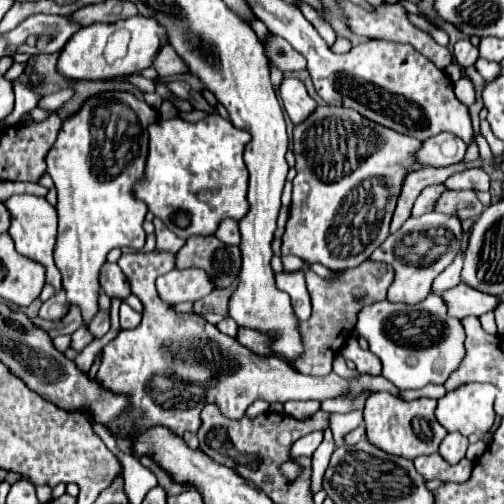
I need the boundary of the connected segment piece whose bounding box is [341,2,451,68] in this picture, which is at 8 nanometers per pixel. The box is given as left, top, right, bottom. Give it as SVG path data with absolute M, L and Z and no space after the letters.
M341 2L341 4L343 4L343 10L345 10L347 18L349 18L349 26L353 28L355 34L367 36L367 38L385 38L385 40L393 40L393 42L411 44L417 52L421 52L425 58L429 58L439 68L445 68L451 62L451 52L445 46L439 46L427 32L415 28L407 20L407 14L405 14L405 8L403 6L399 6L399 4L385 4L385 6L377 6L375 14L369 14L363 8L355 6L353 2Z

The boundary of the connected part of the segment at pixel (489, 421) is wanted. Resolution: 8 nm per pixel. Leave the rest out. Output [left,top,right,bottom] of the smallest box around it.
[435,382,497,436]

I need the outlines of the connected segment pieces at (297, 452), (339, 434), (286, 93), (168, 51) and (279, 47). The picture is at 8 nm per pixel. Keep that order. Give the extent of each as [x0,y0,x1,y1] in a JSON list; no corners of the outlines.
[[290,432,323,460],[329,412,363,446],[279,78,317,124],[153,44,187,78],[265,32,307,72]]

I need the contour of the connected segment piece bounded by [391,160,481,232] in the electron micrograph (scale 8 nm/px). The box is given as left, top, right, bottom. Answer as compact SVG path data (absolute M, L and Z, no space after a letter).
M475 160L471 164L453 164L453 166L447 166L447 168L433 168L433 166L425 166L423 170L417 170L417 172L409 172L407 178L403 180L403 192L399 194L399 202L397 202L397 208L395 208L395 214L393 214L393 220L391 220L391 232L395 232L411 214L411 206L415 202L415 198L419 196L419 192L425 188L425 186L431 186L431 184L443 184L451 174L459 172L459 170L465 170L465 168L471 168L471 166L481 166L481 160Z

